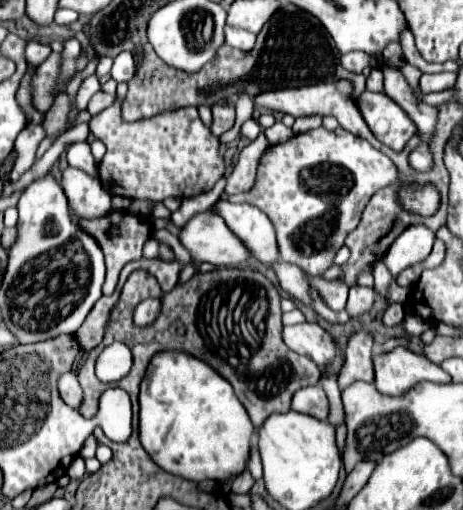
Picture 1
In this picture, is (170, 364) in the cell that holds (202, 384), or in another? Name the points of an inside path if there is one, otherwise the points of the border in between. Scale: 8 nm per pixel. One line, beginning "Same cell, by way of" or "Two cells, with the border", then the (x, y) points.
Same cell, by way of (197, 384)

